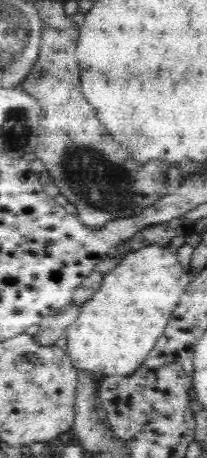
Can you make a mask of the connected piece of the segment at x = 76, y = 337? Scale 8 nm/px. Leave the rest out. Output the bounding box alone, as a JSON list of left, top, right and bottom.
[65,244,190,376]

